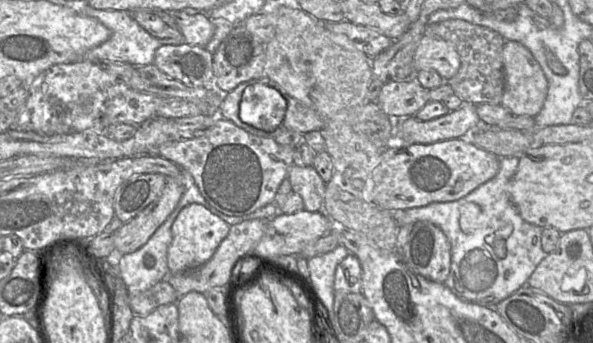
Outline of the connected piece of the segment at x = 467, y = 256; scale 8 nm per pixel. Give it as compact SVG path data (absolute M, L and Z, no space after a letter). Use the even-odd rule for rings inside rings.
M518 156L500 158L500 168L496 176L459 200L452 202L434 202L424 207L391 212L398 226L413 225L418 221L428 221L438 226L446 235L451 245L451 267L448 278L444 283L445 286L458 298L487 308L495 308L499 302L527 284L529 277L537 265L547 255L541 247L543 228L526 222L511 201L509 184L517 171L518 164ZM469 202L479 205L481 214L475 224L475 230L471 234L465 234L459 225L460 208Z

